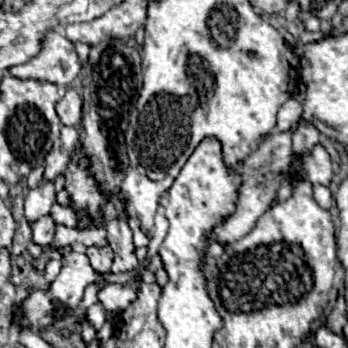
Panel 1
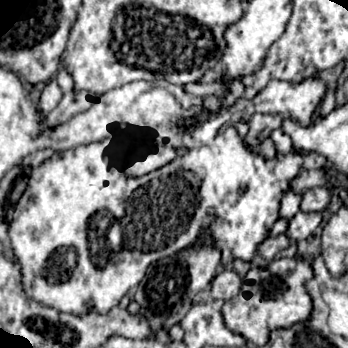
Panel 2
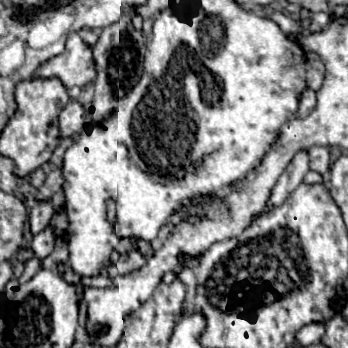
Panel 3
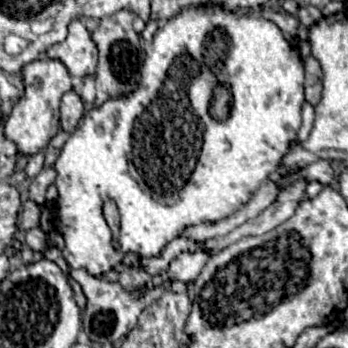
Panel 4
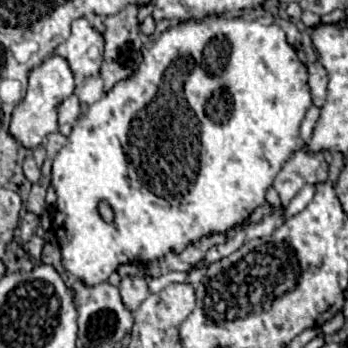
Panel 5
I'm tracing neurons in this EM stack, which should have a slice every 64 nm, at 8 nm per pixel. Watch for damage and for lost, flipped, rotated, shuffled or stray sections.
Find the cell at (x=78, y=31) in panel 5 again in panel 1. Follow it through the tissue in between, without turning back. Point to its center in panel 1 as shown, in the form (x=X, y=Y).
(x=58, y=63)

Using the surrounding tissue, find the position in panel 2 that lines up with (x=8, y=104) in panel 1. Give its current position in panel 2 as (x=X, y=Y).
(x=277, y=320)

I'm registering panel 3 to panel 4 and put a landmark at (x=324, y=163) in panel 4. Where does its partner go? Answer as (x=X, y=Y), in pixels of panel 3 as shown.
(x=322, y=149)

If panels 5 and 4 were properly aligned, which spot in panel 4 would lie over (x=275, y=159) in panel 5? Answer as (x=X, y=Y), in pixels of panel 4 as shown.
(x=276, y=160)

